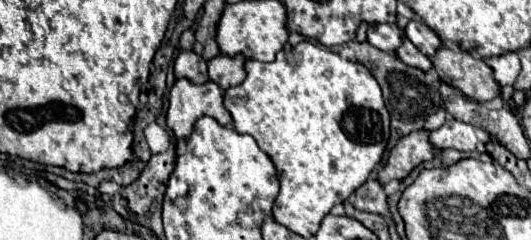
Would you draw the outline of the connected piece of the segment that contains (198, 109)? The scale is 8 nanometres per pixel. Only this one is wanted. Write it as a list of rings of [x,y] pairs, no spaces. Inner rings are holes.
[[[185,77],[177,79],[171,87],[171,111],[167,111],[167,127],[177,139],[189,137],[195,121],[203,115],[217,119],[221,125],[231,123],[231,115],[223,105],[223,89],[215,81],[191,85]]]

